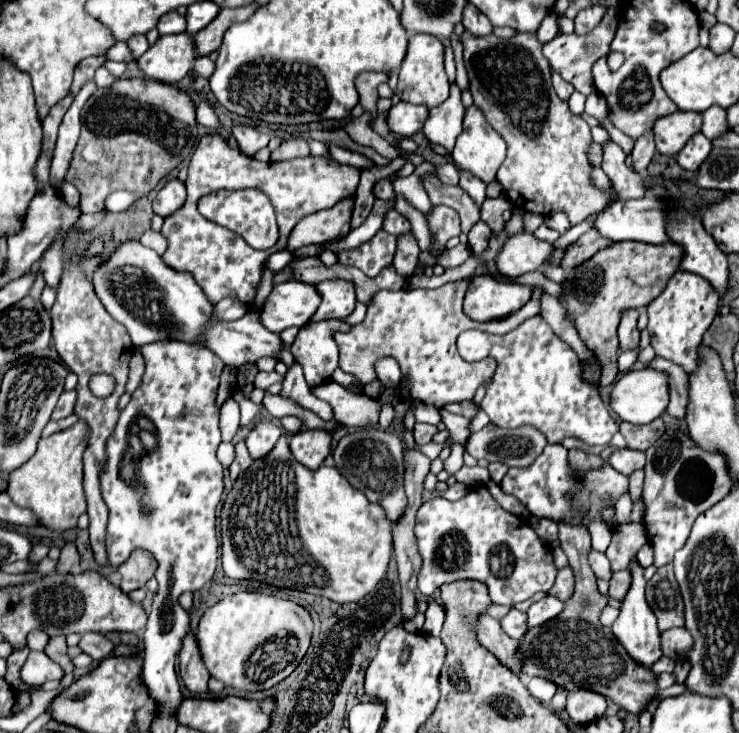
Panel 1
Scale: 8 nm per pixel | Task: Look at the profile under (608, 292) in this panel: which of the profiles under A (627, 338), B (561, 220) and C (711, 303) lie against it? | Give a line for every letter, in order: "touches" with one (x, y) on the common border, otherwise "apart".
A: touches (619, 321)
B: apart
C: touches (664, 288)

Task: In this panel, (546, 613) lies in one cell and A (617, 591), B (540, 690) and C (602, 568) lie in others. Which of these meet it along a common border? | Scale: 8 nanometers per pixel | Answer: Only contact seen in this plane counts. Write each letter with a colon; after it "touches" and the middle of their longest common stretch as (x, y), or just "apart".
A: apart
B: apart
C: apart

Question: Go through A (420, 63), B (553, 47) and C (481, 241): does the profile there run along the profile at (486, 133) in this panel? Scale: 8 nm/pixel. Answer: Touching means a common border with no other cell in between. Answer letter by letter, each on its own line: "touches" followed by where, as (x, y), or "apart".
A: apart
B: apart
C: apart

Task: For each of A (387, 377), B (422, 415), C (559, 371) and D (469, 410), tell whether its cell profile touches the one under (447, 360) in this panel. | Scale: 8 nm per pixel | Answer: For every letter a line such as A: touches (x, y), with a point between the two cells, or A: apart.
A: touches (387, 356)
B: touches (431, 404)
C: touches (516, 326)
D: touches (456, 401)

